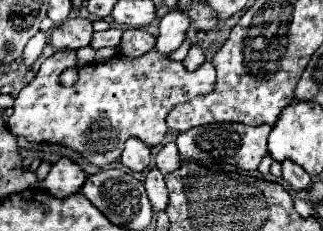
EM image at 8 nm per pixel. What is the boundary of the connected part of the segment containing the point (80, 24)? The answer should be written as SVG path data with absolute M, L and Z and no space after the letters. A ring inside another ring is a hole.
M68 18L62 24L58 24L52 32L50 44L54 48L72 48L78 50L82 46L88 46L92 40L92 22L84 18Z

